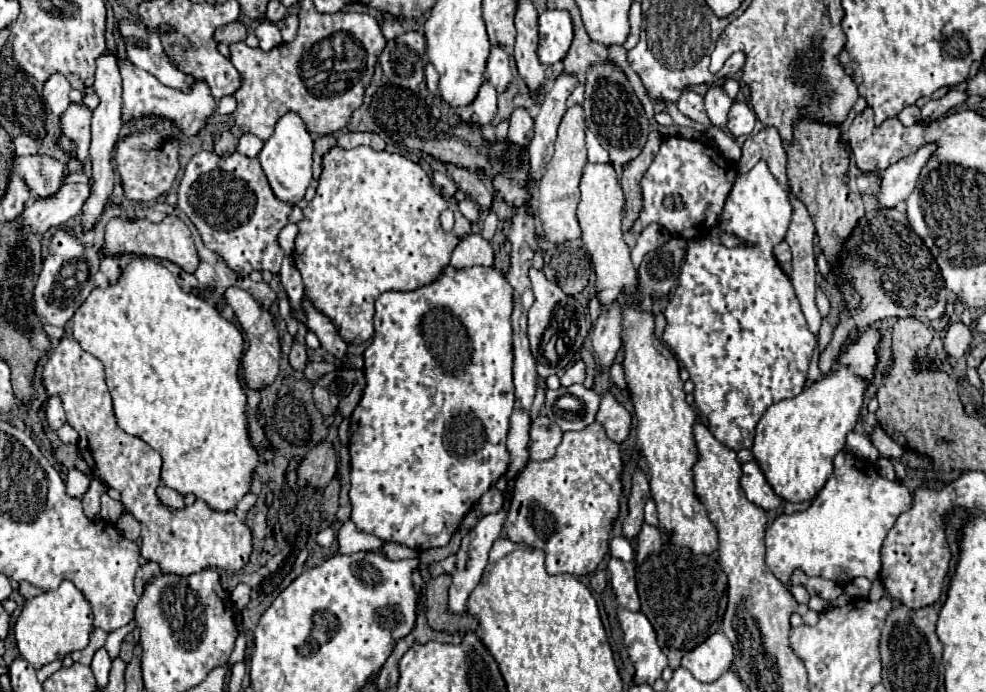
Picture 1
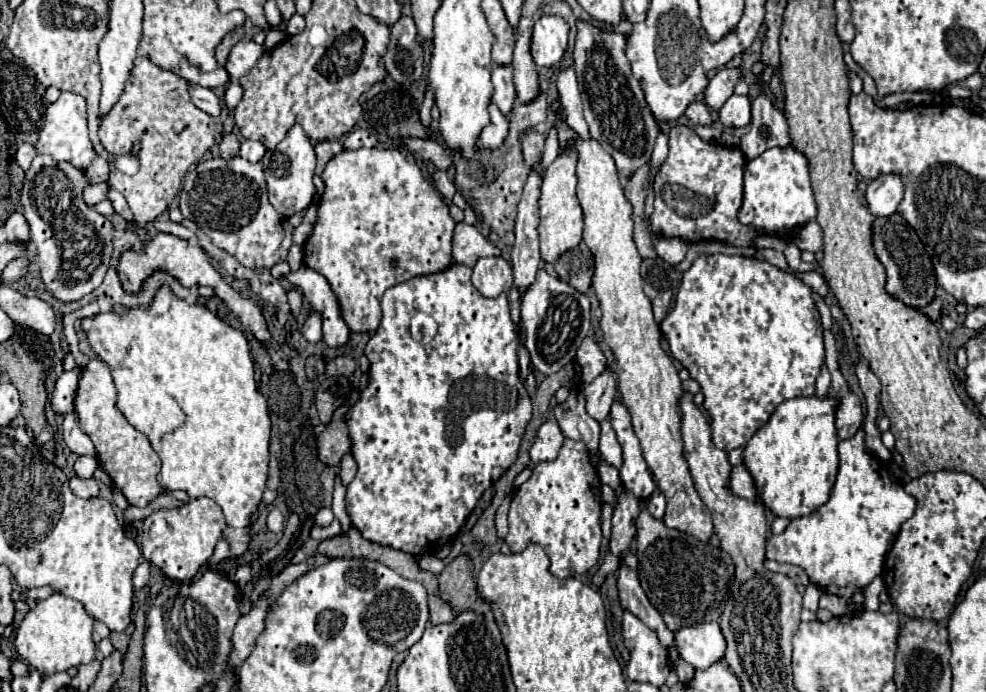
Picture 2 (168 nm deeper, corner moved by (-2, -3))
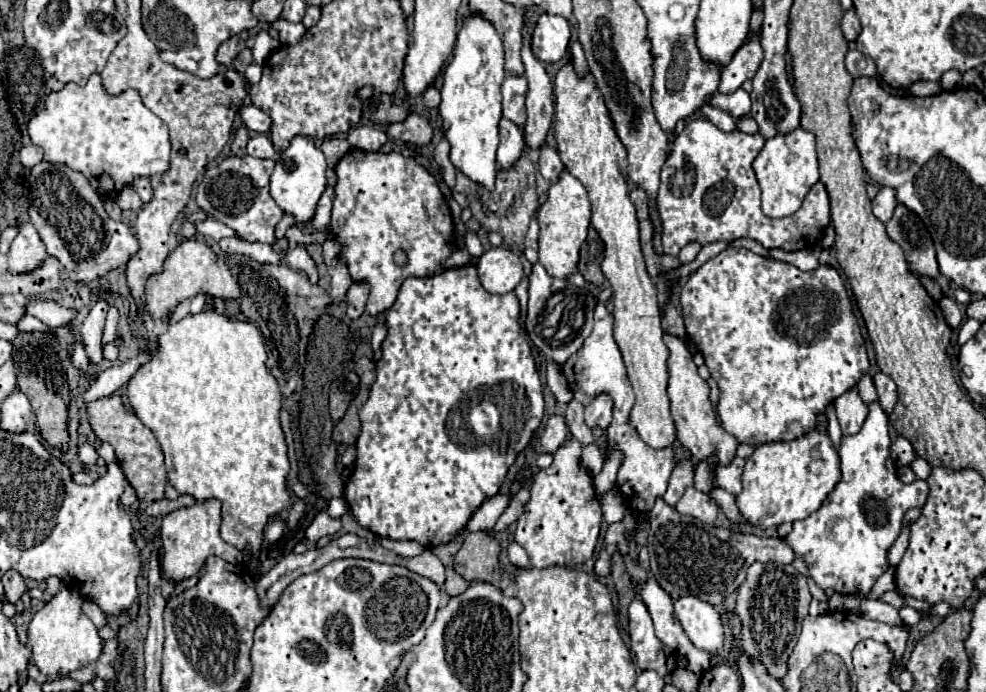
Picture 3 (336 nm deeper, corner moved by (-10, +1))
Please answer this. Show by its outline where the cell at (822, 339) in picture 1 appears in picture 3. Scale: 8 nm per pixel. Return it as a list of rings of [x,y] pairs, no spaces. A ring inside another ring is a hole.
[[[832,403],[826,409],[826,417],[828,417],[828,435],[830,435],[832,443],[834,443],[834,447],[838,449],[840,447],[840,439],[842,439],[842,431],[840,431],[840,425],[838,425],[838,419],[836,419]]]

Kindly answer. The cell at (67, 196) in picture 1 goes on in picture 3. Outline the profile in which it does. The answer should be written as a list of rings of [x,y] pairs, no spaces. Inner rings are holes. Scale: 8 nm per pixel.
[[[128,187],[128,189],[122,189],[118,195],[116,195],[116,203],[120,205],[120,209],[132,209],[132,211],[138,211],[142,207],[142,201],[138,197],[138,193]]]

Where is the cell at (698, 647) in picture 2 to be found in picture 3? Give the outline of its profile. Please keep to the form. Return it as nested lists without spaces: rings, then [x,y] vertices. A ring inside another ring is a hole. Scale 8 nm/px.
[[[692,595],[678,597],[672,603],[676,617],[690,641],[698,649],[704,649],[714,655],[724,643],[724,627],[720,613],[710,603]]]

